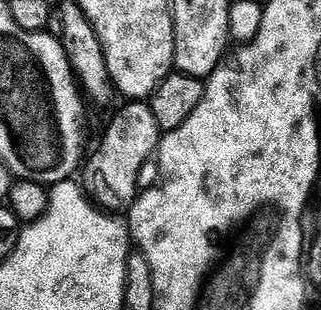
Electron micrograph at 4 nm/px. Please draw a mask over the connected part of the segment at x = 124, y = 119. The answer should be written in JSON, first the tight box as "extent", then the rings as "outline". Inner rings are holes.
{"extent":[80,103,160,215],"outline":[[[126,103],[126,106],[111,119],[98,150],[85,158],[84,168],[80,173],[80,184],[97,208],[114,215],[121,214],[121,209],[122,212],[129,210],[138,199],[138,180],[142,177],[142,168],[149,161],[151,164],[152,158],[158,152],[159,140],[160,130],[156,123],[156,115],[152,115],[149,104]]]}

